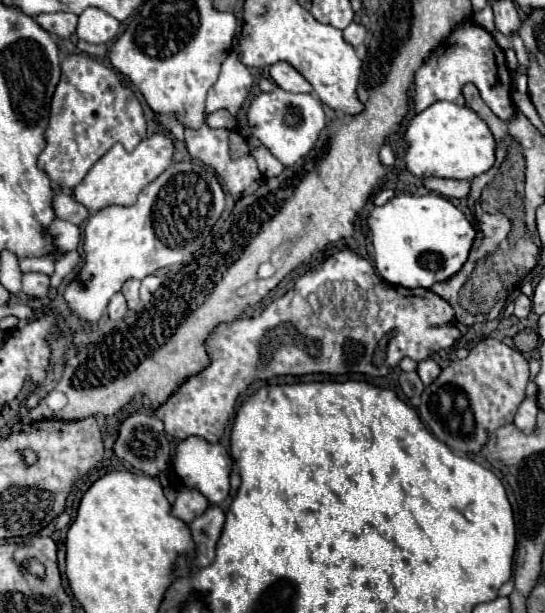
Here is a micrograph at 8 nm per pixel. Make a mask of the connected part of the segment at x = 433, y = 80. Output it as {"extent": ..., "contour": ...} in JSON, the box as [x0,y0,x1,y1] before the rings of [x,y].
{"extent":[411,18,515,122],"contour":[[[465,18],[431,54],[425,58],[421,68],[415,72],[415,94],[411,98],[415,112],[425,110],[433,102],[449,100],[455,104],[465,105],[461,88],[465,82],[473,82],[485,104],[505,122],[515,120],[515,106],[511,100],[511,74],[505,64],[505,54],[493,40],[493,36],[477,26],[471,18]]]}

